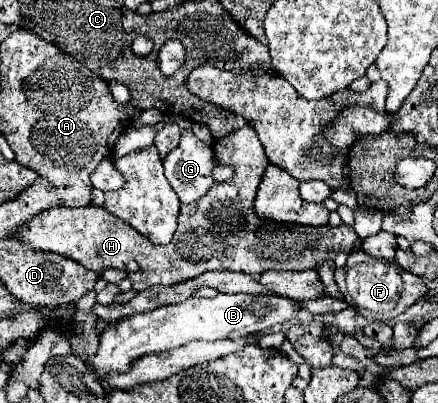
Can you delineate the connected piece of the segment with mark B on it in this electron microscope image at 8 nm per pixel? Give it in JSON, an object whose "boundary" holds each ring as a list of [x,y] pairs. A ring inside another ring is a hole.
{"boundary":[[[217,293],[213,299],[187,299],[183,303],[177,305],[169,305],[169,307],[159,307],[155,311],[149,313],[141,313],[141,315],[133,315],[133,317],[125,317],[121,319],[121,323],[111,329],[107,327],[101,335],[99,341],[99,349],[97,355],[87,357],[85,361],[89,361],[89,365],[95,371],[97,379],[103,379],[109,375],[109,371],[129,371],[131,363],[137,361],[143,355],[149,353],[157,353],[157,351],[167,351],[167,349],[175,349],[181,347],[189,341],[217,341],[217,339],[241,339],[247,335],[257,335],[257,333],[265,333],[267,329],[271,329],[273,325],[291,321],[299,311],[299,301],[289,299],[289,297],[279,297],[279,295],[227,295],[227,293]]]}

